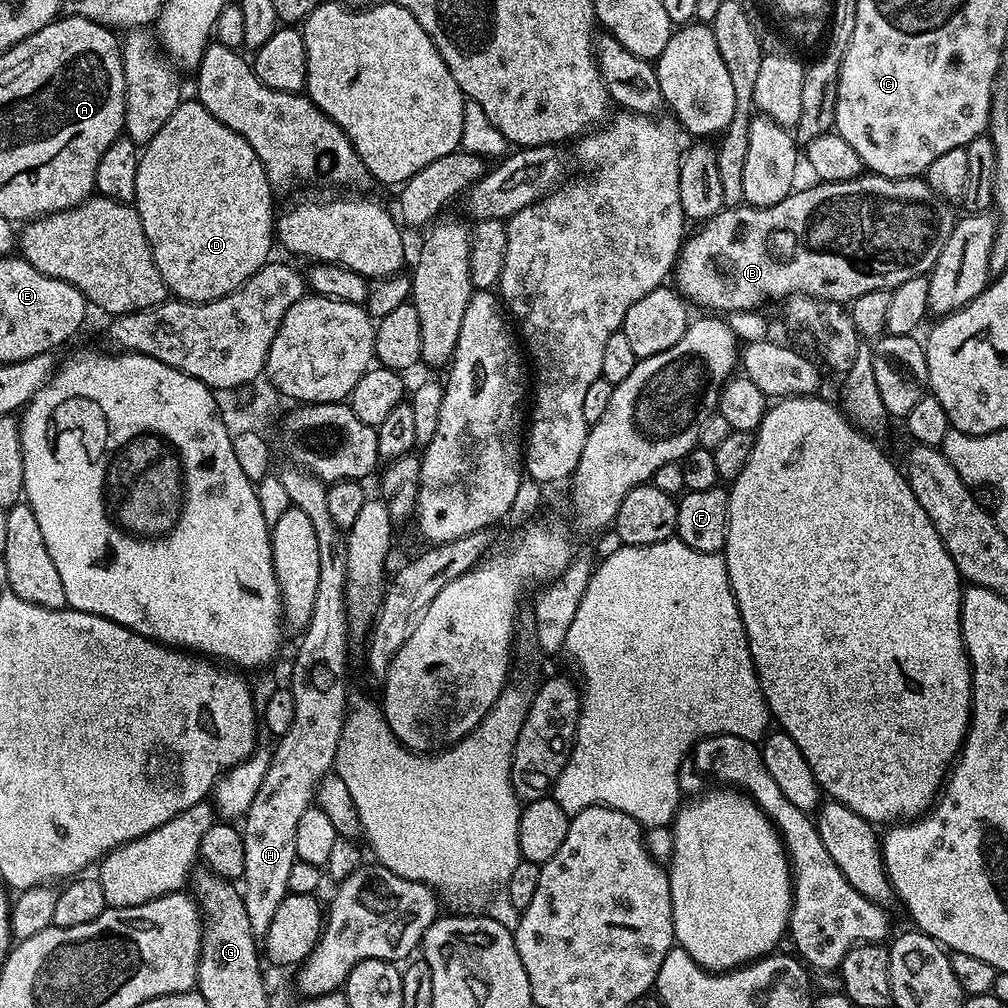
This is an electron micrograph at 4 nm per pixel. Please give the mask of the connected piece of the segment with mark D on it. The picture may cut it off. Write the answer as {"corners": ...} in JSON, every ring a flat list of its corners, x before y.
{"corners":[[185,99,180,103,174,110,174,114,170,114,166,126,162,126,162,130,158,130,158,134,154,134,154,138,150,138,150,142,143,145,138,162,136,199,134,201,136,213,142,222,142,230,146,234,152,257,158,266,158,274,168,287,169,293,178,300,188,300,192,304,205,304,238,290,259,268,269,263,271,256,268,255,272,252,272,244,274,248,272,196,274,197,273,186,266,178,266,170,262,166,258,154,254,154,250,142,246,142,246,138,242,138,234,130,230,130,230,126,222,126,222,122,218,122,218,118,214,118,214,114,210,114,210,110,203,108,195,99]]}

